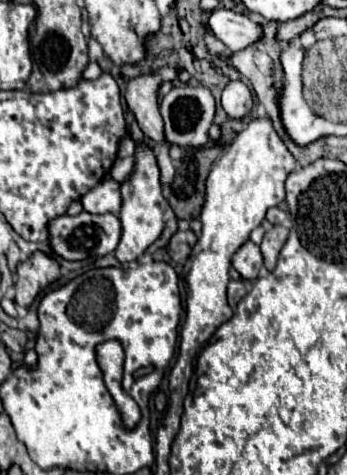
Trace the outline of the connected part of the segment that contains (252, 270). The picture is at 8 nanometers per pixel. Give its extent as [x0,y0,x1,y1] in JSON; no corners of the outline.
[232,241,262,279]

